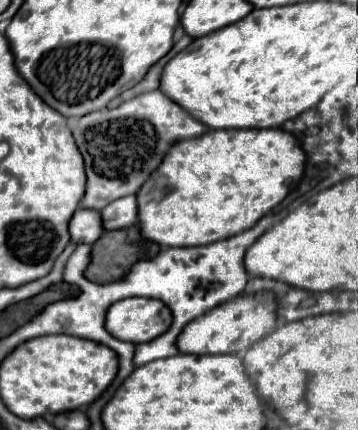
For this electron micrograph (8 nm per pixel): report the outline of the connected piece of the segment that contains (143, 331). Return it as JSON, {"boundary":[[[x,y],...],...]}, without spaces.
{"boundary":[[[124,298],[106,312],[106,330],[124,342],[150,342],[172,324],[170,310],[154,298]]]}

